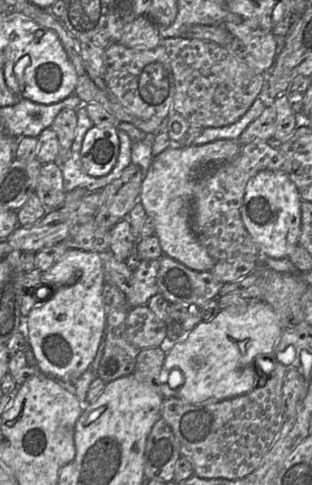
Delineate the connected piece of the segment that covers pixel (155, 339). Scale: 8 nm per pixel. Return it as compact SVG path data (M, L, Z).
M145 305L130 308L126 317L127 339L138 349L159 347L166 336L165 322Z

